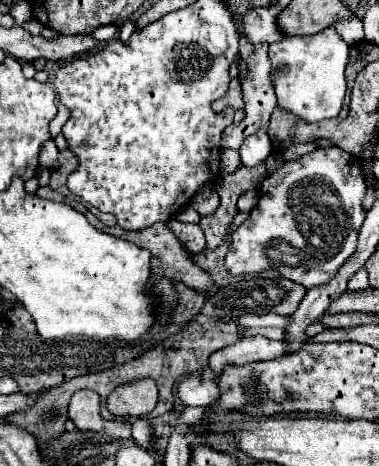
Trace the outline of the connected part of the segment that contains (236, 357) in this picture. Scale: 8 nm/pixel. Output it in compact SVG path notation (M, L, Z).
M258 335L258 337L240 339L234 345L212 353L208 365L214 373L220 373L228 363L244 365L244 363L252 363L252 361L276 359L282 355L286 355L286 343L284 341L272 341L268 337Z

